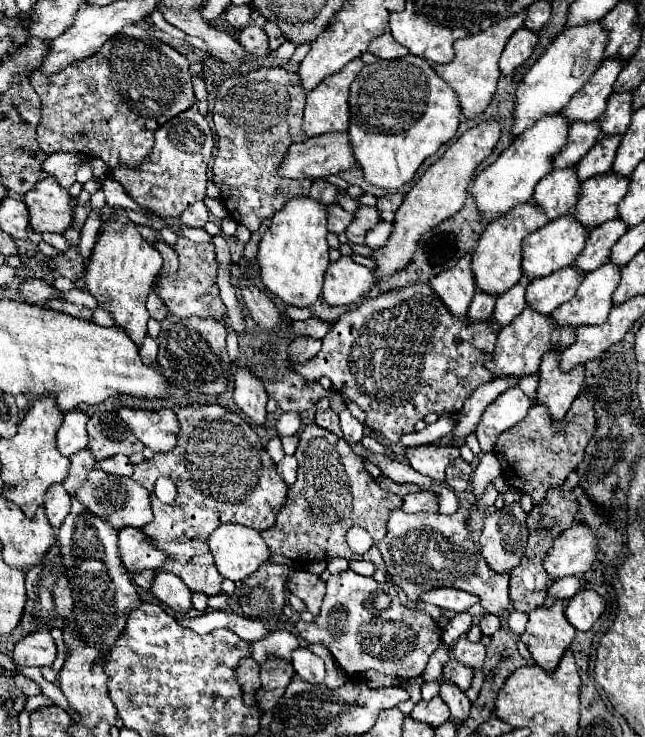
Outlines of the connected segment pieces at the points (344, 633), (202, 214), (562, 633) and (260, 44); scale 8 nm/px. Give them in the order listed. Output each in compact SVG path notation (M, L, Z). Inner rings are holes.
M345 570L339 574L331 574L327 580L327 594L323 598L323 606L315 622L297 622L297 634L307 642L321 642L329 648L337 664L353 678L363 676L367 670L377 670L393 678L415 678L423 676L429 654L441 644L441 628L431 620L429 614L411 610L399 602L399 596L391 584L377 582L373 576L361 576L353 570Z
M195 202L191 204L191 208L187 208L181 216L179 216L179 222L187 228L203 228L209 220L209 210L203 202Z
M555 600L553 606L535 608L521 634L521 642L529 648L533 660L547 670L559 664L577 632L565 618L565 604L567 600Z
M247 26L245 30L241 30L239 32L239 42L243 44L243 48L247 52L253 52L253 54L265 54L265 50L269 48L267 34L257 26Z

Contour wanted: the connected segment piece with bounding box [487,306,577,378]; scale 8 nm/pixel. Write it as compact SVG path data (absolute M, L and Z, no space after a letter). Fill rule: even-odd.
M525 306L525 310L507 326L503 326L499 330L499 338L495 344L495 352L493 358L489 362L489 370L493 372L493 376L527 376L527 374L535 374L539 370L541 358L545 352L553 350L553 348L567 348L571 344L571 340L575 340L575 330L577 328L555 328L551 324L551 316L543 316L541 312L535 312L535 308Z

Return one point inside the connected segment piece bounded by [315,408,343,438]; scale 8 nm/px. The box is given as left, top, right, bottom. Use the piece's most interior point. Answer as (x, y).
(329, 420)

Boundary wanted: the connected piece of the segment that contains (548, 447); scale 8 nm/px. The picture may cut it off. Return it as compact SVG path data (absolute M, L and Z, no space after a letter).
M581 392L571 404L571 410L565 414L563 420L549 420L547 408L535 402L527 418L521 420L517 426L509 428L507 432L503 432L499 436L499 442L495 444L493 454L501 462L505 480L513 488L531 494L535 504L543 500L549 488L561 486L567 480L567 476L581 464L585 448L595 434L597 418L595 418L593 404L595 404L595 394Z

